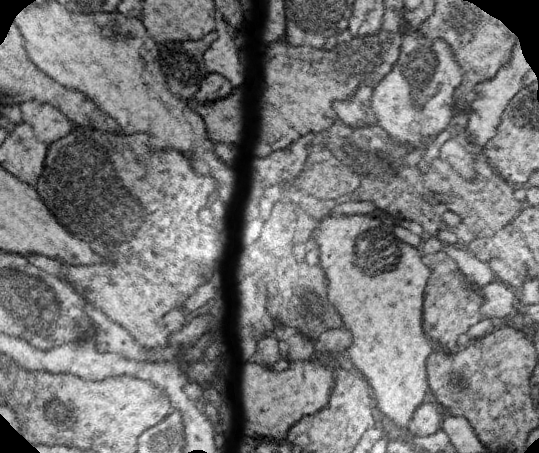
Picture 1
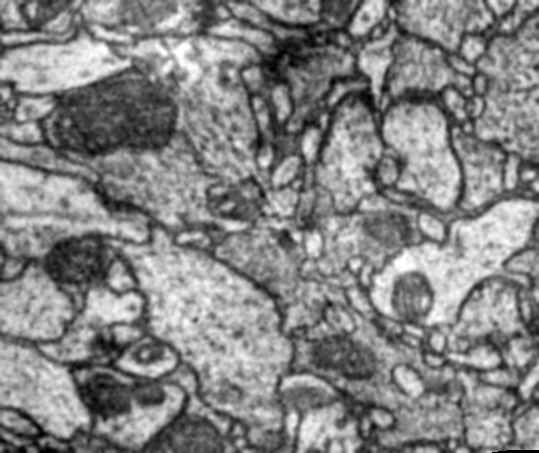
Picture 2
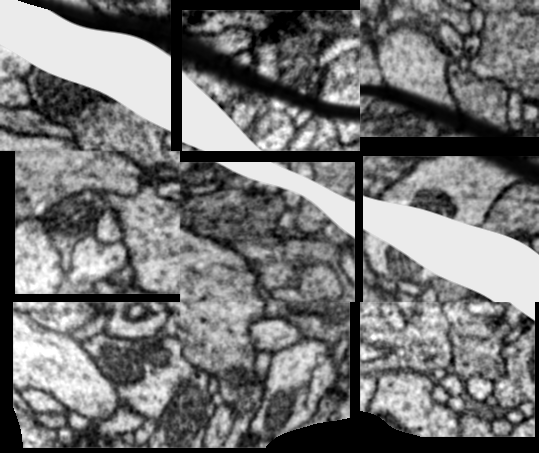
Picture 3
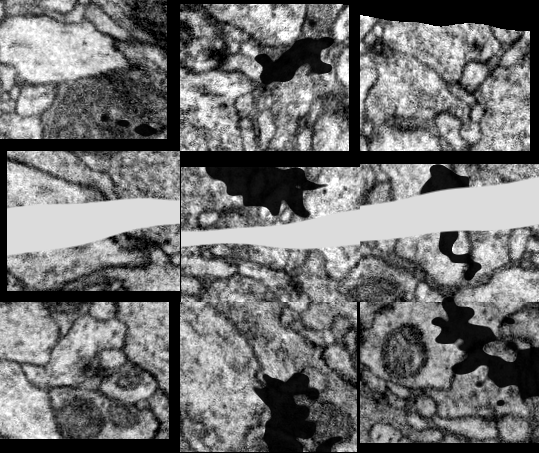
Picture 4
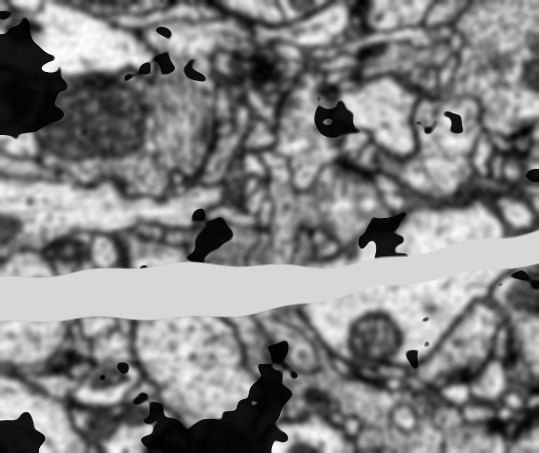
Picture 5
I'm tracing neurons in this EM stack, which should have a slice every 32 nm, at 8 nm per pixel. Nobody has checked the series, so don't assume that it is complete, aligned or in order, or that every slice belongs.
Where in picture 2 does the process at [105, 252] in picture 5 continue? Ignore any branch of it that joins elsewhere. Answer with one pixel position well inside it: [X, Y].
[120, 280]

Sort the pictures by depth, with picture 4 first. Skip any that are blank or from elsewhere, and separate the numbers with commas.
4, 2, 3, 1, 5

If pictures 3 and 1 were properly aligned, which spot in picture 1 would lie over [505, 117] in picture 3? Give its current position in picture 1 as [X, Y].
[359, 434]

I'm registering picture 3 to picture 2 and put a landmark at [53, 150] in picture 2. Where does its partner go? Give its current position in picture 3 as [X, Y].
[36, 111]

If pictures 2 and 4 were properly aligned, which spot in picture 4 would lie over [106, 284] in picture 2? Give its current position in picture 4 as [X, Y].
[93, 312]

